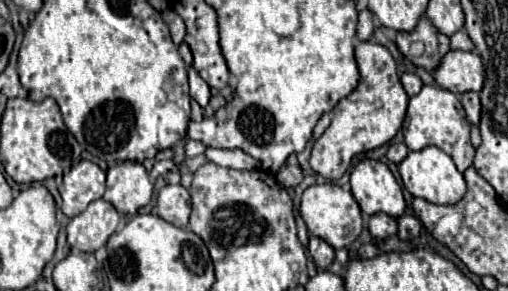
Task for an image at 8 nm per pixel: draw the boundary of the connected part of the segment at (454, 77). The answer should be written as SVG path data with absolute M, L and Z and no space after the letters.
M450 51L432 75L442 89L456 95L468 91L480 93L486 83L486 69L480 55L468 51Z

